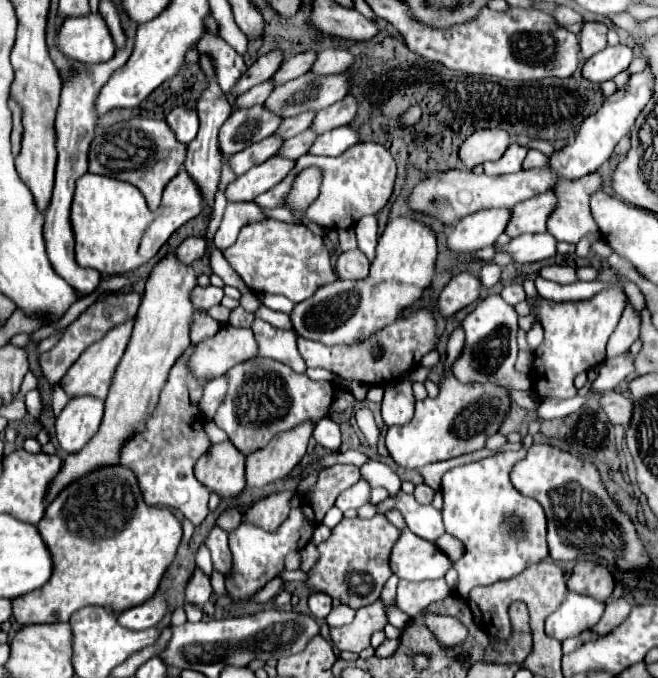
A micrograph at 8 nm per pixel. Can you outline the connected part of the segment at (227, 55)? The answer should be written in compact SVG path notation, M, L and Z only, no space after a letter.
M207 32L197 42L197 52L211 52L211 56L215 56L217 80L219 80L223 92L229 96L231 88L237 84L237 80L247 70L243 56L237 54L221 36L211 36L211 32Z

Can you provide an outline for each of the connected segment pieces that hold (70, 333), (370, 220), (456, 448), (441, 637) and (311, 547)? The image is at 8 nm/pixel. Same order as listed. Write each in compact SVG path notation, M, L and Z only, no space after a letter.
M129 292L129 294L109 294L109 296L103 298L101 302L89 306L73 324L67 326L67 330L65 330L61 342L59 342L53 350L41 354L41 370L43 370L43 374L47 376L47 380L49 380L51 384L57 384L57 382L65 376L65 372L75 364L75 360L83 354L83 350L85 350L87 346L91 346L93 342L101 340L111 328L119 326L123 320L133 318L133 316L137 314L139 302L141 302L141 296L135 294L135 292Z
M365 216L355 226L359 248L367 254L367 258L373 262L375 258L375 246L377 246L377 220L375 216Z
M459 326L447 340L445 376L439 382L439 394L435 398L419 400L415 404L415 416L409 424L389 426L387 430L385 445L393 460L403 468L413 470L431 462L457 458L461 454L485 448L487 438L499 432L511 408L509 390L503 390L497 384L463 384L451 376L451 364L455 364L459 352L463 352L463 344L465 332Z
M430 614L426 617L426 626L445 648L455 648L467 638L467 628L455 616Z
M307 544L305 550L301 550L301 570L309 572L315 566L315 560L319 560L319 550L315 544Z

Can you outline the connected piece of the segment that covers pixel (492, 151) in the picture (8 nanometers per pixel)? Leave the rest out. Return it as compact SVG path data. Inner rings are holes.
M501 128L477 130L459 146L461 166L471 170L477 164L499 160L509 146L509 134Z

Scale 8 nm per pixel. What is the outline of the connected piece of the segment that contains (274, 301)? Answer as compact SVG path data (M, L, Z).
M265 294L262 296L262 303L275 311L290 314L294 308L294 303L283 295Z

